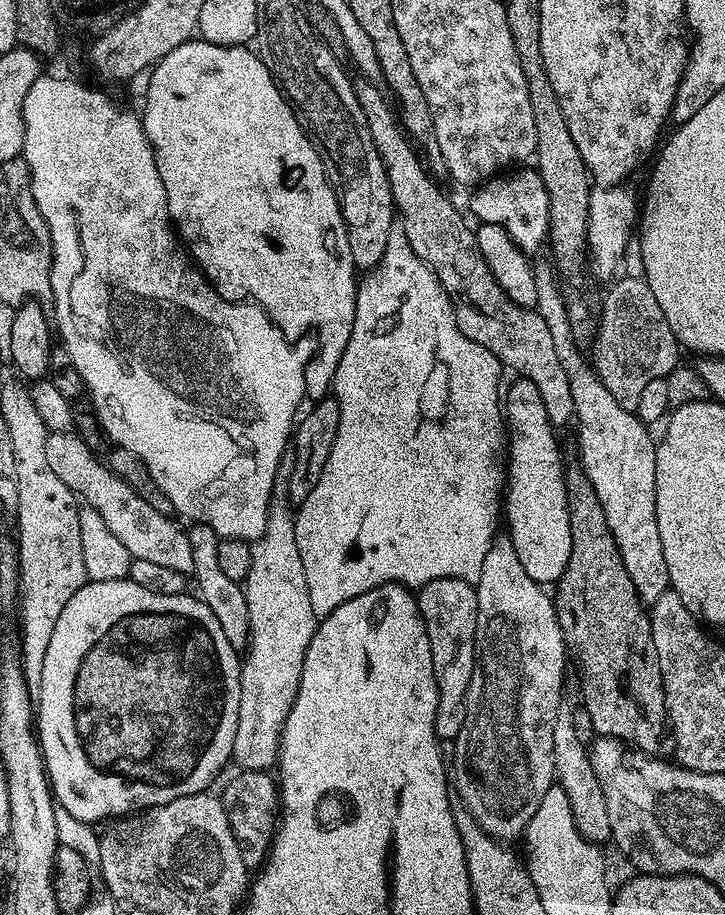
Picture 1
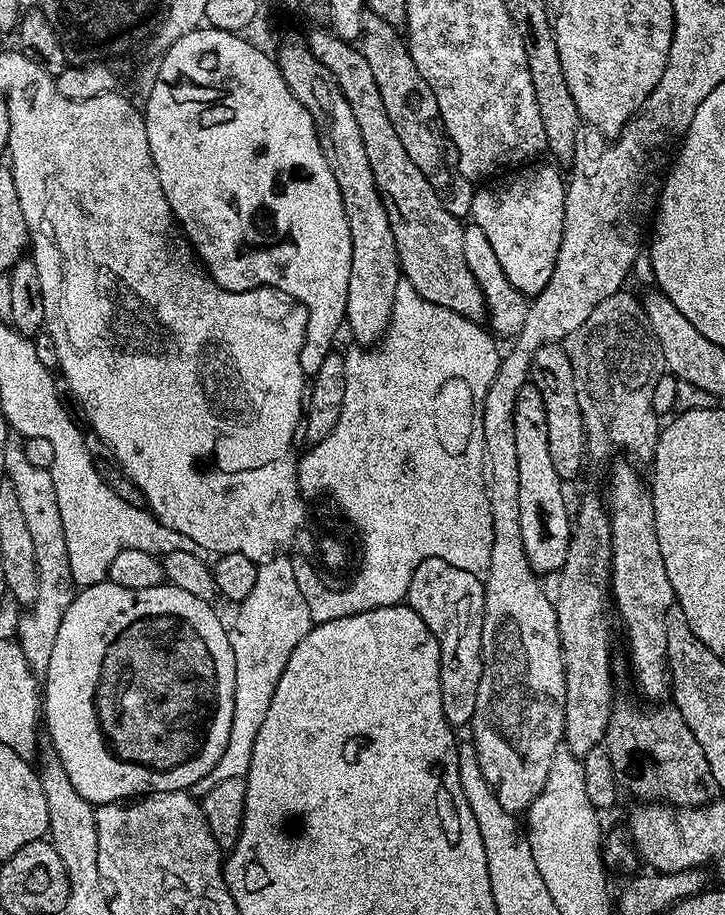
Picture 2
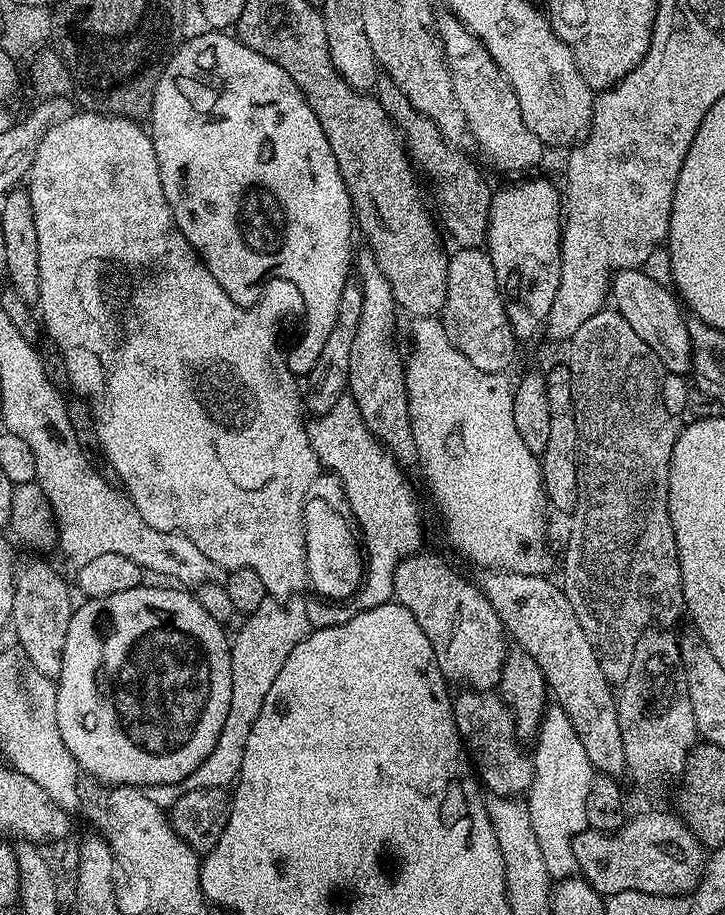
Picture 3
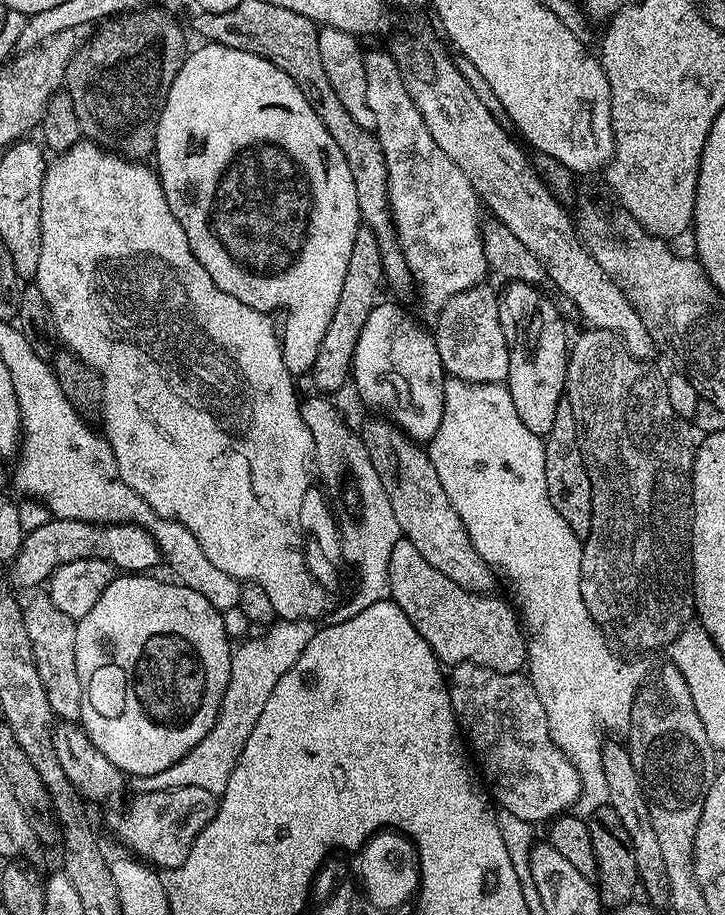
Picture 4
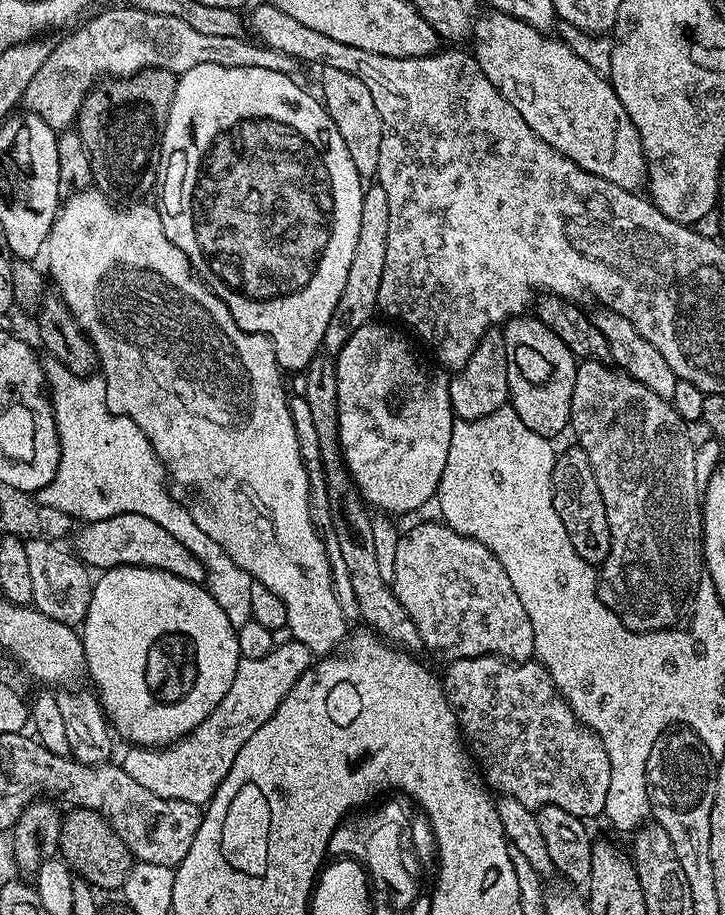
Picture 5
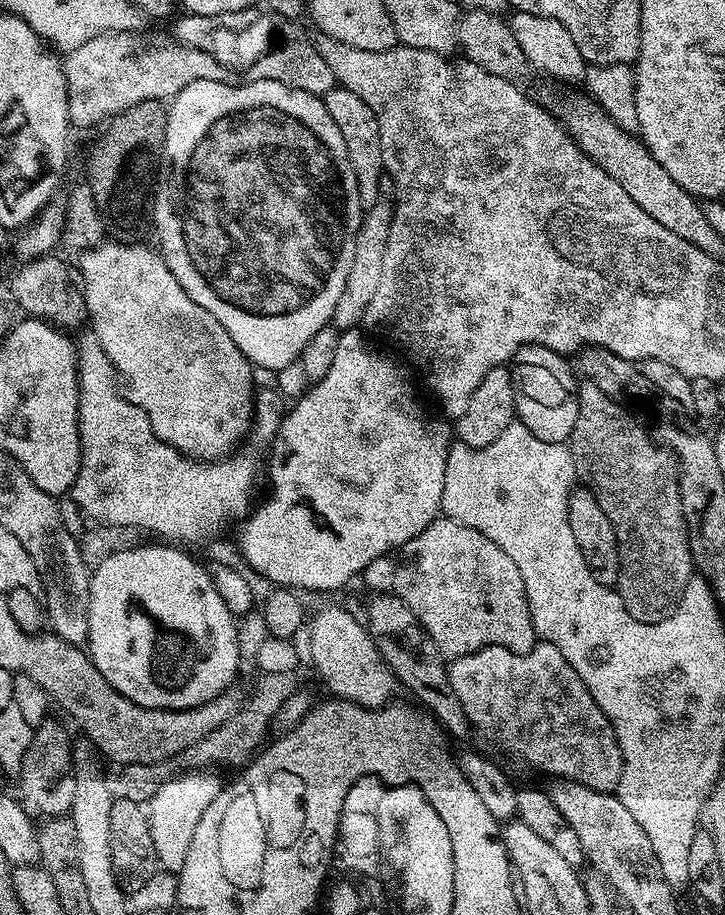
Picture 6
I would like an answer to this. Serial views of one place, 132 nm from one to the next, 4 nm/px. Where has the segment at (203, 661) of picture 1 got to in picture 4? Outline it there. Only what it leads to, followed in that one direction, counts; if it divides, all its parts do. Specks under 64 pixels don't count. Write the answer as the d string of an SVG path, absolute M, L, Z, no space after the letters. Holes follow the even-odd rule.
M152 574L117 575L116 579L110 582L110 586L106 586L106 590L102 590L102 598L98 598L98 602L94 602L94 607L76 621L77 637L74 645L74 662L77 663L78 681L81 682L79 723L94 742L94 746L98 746L98 750L102 750L102 754L106 754L106 758L110 758L110 762L114 762L114 766L118 766L118 770L129 777L153 776L162 774L162 770L170 770L170 766L174 766L174 762L186 758L186 754L190 754L190 750L194 750L194 746L198 746L198 742L202 742L202 738L206 738L206 734L210 734L210 730L218 718L222 694L226 694L226 686L230 678L230 662L234 651L226 634L223 615L214 606L210 606L210 602L206 598L202 598L202 594L190 590L182 583L167 584L166 581L155 580L154 577L155 575Z

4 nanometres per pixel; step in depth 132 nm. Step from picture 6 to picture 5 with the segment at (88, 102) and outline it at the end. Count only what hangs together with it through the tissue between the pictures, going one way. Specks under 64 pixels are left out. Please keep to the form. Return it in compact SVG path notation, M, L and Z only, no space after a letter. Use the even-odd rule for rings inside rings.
M131 6L112 8L88 20L77 32L64 41L53 43L52 53L38 70L23 96L23 107L57 130L68 130L75 125L80 107L88 93L101 78L133 76L144 68L161 68L167 72L182 73L194 66L258 66L262 70L295 73L298 61L259 42L244 40L240 36L221 38L214 34L201 34L166 14L150 14Z

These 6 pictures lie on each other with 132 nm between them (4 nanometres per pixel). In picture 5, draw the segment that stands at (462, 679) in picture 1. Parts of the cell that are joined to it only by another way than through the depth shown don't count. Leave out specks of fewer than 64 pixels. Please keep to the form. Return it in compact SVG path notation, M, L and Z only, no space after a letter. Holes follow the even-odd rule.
M443 522L416 524L405 536L401 535L390 553L390 583L392 593L402 602L406 614L418 626L420 643L444 662L465 660L475 656L499 656L502 660L528 662L536 655L534 626L526 618L526 610L514 590L502 562L482 542L472 536L458 534Z

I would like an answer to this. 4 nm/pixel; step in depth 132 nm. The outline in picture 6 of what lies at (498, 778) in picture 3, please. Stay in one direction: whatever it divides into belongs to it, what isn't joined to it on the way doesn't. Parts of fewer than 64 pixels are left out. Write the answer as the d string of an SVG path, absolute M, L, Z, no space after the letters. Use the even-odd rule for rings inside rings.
M538 642L526 654L514 654L505 648L479 648L477 652L455 657L447 670L450 686L477 733L489 736L530 767L545 772L548 778L573 780L590 790L615 793L624 759L612 724L602 714L598 702L594 702L590 690L586 690L582 678L578 678L574 666L562 658L558 646Z

